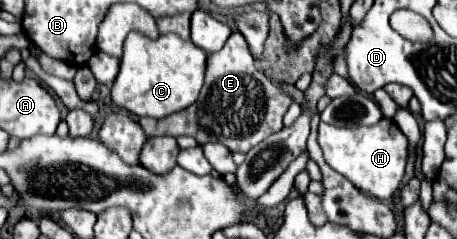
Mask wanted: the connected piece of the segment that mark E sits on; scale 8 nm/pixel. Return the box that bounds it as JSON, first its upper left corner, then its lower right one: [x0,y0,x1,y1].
[139,31,293,153]

